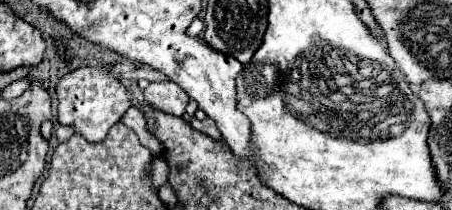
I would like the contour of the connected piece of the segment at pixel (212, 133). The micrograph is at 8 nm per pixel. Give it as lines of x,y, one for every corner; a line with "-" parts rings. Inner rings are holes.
205,117
203,121
197,121
197,119
193,119
193,121
191,121
191,125
193,125
197,131
201,131
201,133
209,135
211,139
215,139
215,141
223,141
223,137
221,137
221,133
219,133
217,125
213,123
213,119
209,119
209,117

